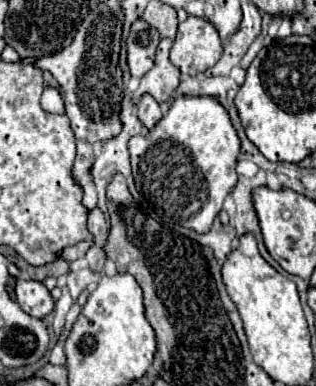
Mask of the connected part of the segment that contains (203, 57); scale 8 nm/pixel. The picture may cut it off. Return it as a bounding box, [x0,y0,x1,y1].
[170,17,222,75]

